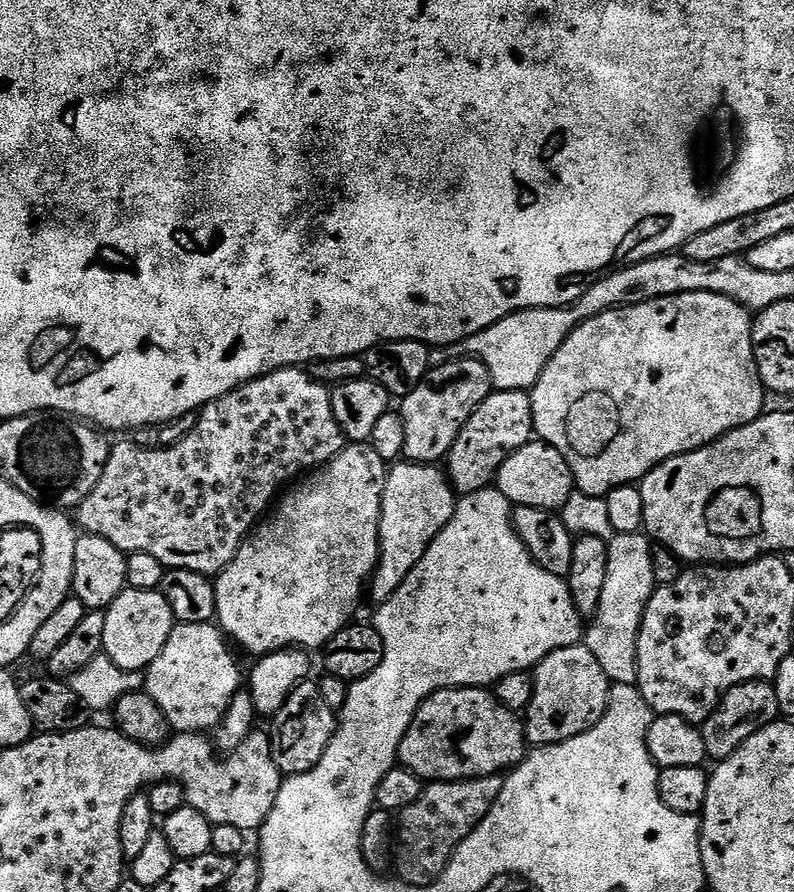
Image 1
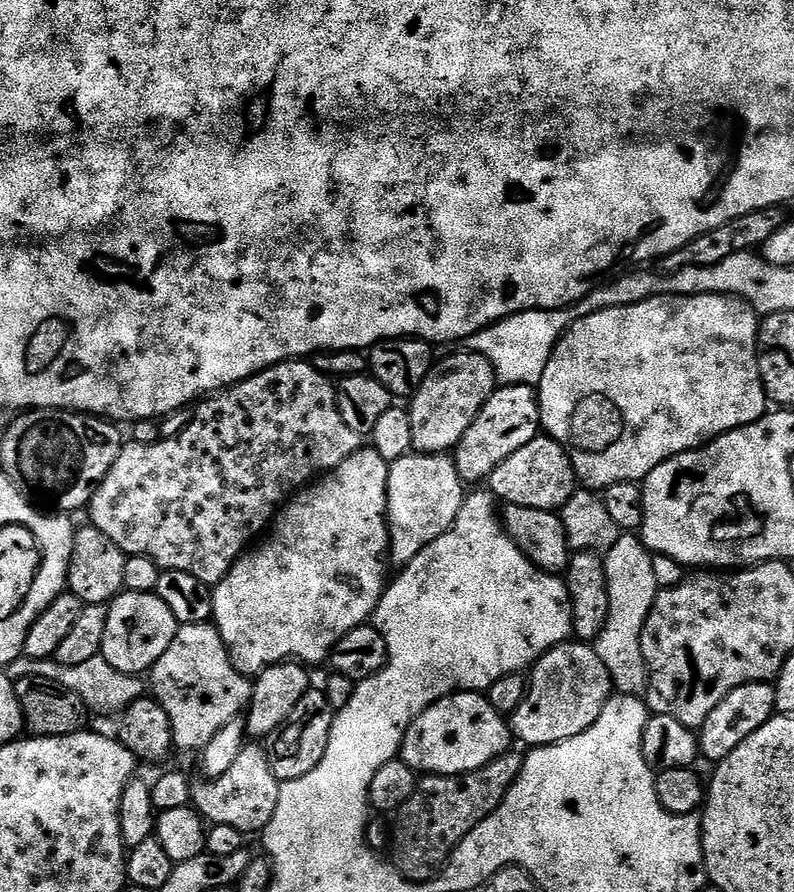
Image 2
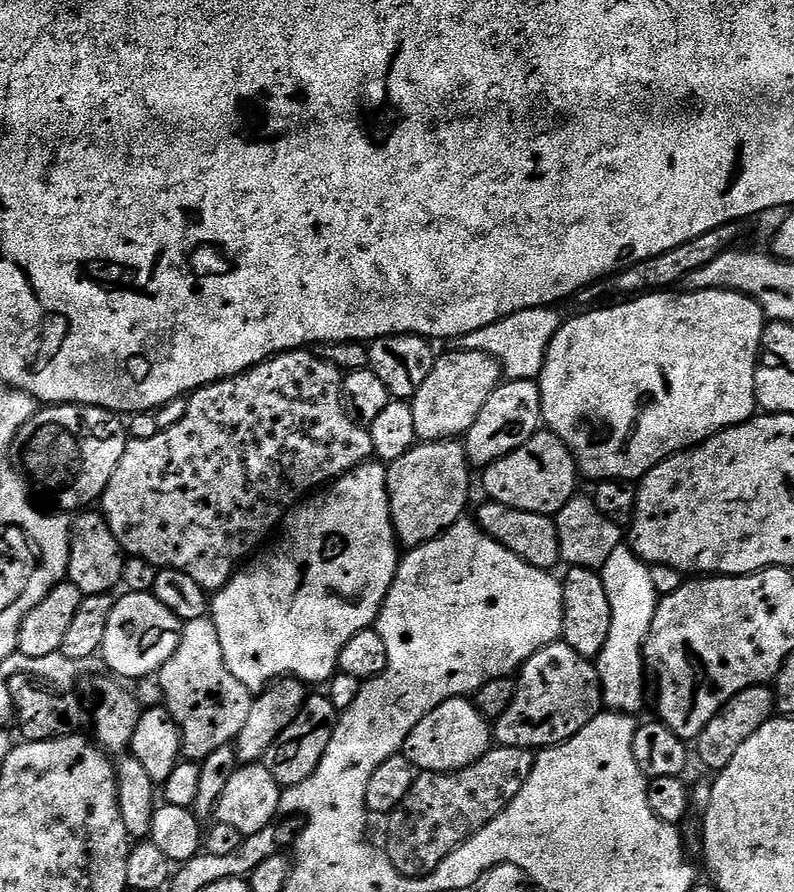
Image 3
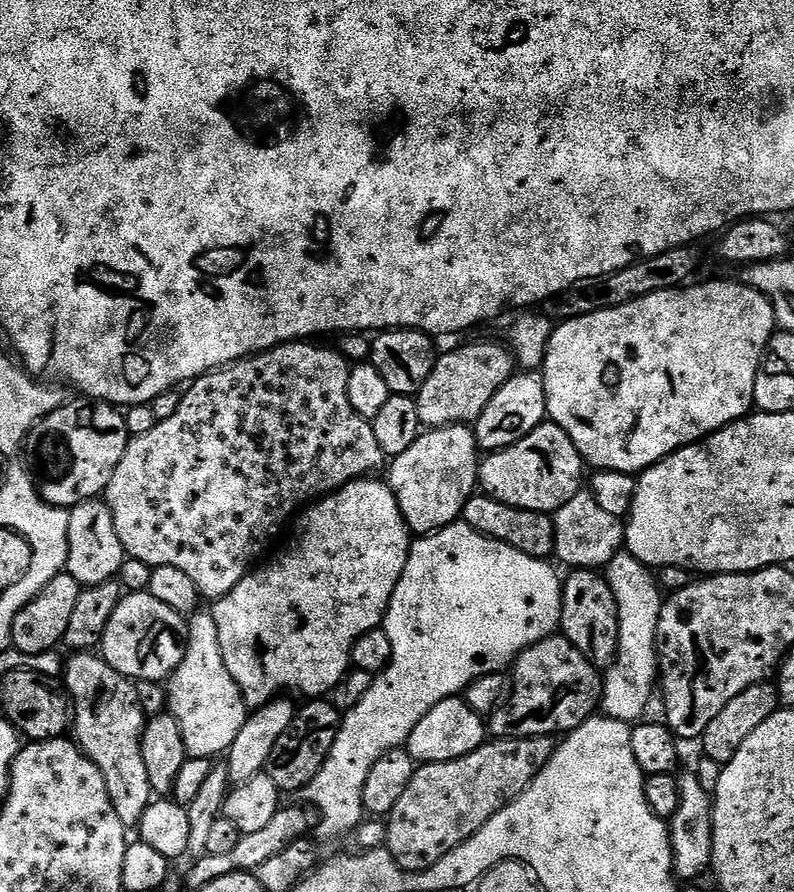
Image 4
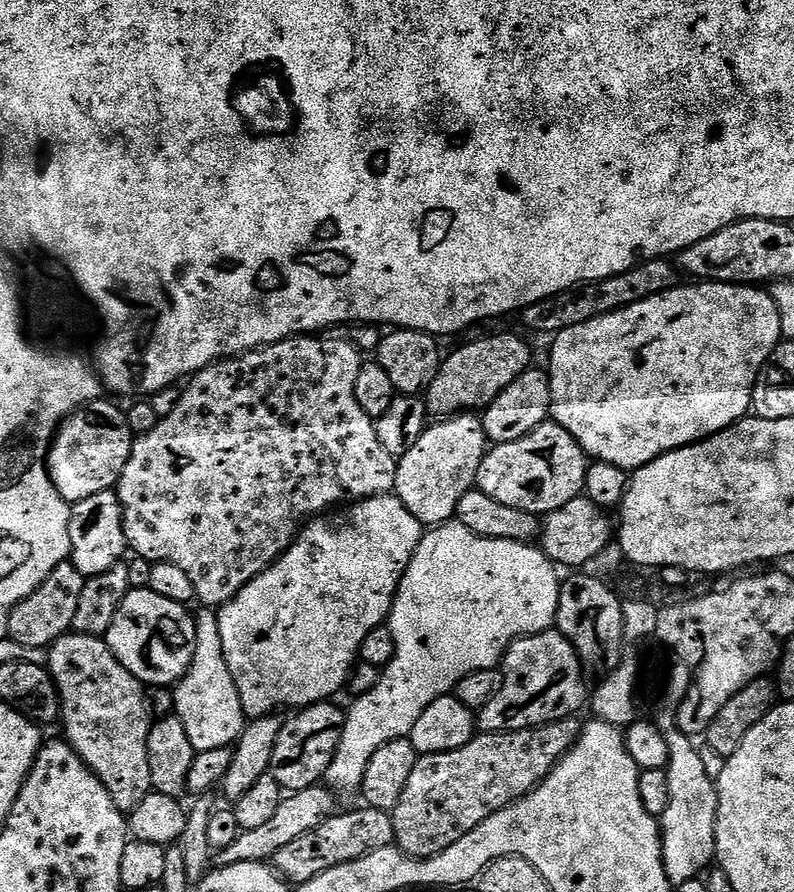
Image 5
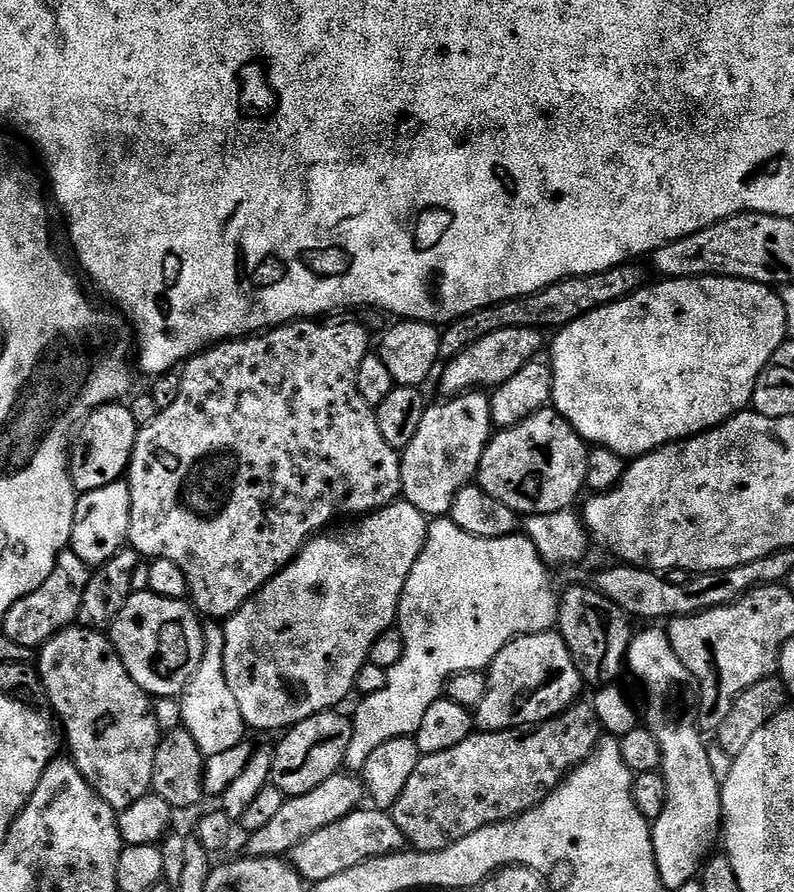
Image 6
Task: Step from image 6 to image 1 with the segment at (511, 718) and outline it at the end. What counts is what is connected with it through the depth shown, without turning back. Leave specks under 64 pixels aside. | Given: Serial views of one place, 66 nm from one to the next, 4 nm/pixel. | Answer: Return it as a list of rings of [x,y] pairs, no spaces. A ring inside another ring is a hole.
[[[583,643],[556,649],[534,669],[534,694],[522,716],[527,743],[532,746],[560,744],[593,728],[604,717],[612,694],[606,670]]]

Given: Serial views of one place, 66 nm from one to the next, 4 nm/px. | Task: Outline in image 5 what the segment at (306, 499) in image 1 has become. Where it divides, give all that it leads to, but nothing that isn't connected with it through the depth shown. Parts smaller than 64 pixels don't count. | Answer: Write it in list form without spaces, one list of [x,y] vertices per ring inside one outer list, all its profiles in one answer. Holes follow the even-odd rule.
[[[395,494],[371,496],[365,500],[349,503],[331,514],[321,514],[309,520],[301,527],[299,536],[293,540],[292,545],[284,551],[279,560],[273,562],[265,572],[258,574],[246,586],[242,586],[242,590],[238,590],[233,600],[219,609],[222,650],[226,654],[226,666],[238,686],[245,717],[262,720],[276,714],[279,708],[292,708],[288,710],[309,708],[315,704],[331,701],[339,692],[345,691],[348,678],[358,663],[362,642],[366,642],[366,634],[370,634],[370,630],[381,627],[387,621],[388,615],[392,613],[392,603],[398,586],[418,550],[425,531],[425,525],[416,521],[414,514],[406,510],[404,503]]]

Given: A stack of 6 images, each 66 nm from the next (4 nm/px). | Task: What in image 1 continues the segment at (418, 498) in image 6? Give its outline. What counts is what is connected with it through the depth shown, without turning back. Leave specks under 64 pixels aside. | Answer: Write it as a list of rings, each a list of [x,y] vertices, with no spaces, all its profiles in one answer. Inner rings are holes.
[[[396,462],[389,467],[386,486],[382,494],[382,514],[380,515],[380,563],[372,573],[370,581],[370,596],[376,602],[391,598],[400,588],[405,578],[416,569],[416,563],[426,554],[426,550],[438,538],[438,534],[452,520],[458,503],[457,493],[448,479],[447,471],[436,464],[413,464],[411,462]]]

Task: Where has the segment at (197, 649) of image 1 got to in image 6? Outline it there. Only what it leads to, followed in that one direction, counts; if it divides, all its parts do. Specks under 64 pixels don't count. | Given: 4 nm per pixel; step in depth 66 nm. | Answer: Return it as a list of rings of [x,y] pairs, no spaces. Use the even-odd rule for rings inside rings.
[[[219,623],[204,624],[204,649],[202,662],[198,662],[198,670],[179,697],[180,720],[183,731],[196,744],[201,757],[222,754],[222,750],[230,750],[230,746],[245,743],[246,725],[242,718],[242,710],[238,710],[238,698],[234,698],[234,690],[230,690],[230,682],[226,682],[224,669],[224,630]]]

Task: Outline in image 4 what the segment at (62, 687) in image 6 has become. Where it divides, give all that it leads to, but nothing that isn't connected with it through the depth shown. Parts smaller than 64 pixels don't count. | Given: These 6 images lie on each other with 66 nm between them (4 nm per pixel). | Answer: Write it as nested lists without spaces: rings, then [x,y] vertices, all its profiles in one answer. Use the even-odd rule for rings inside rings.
[[[86,651],[69,657],[62,668],[62,684],[74,701],[75,743],[98,770],[102,770],[110,802],[118,818],[122,818],[125,829],[135,829],[154,799],[150,777],[146,775],[146,761],[142,758],[146,715],[140,705],[140,692],[136,689],[139,687],[110,667],[103,655]]]

